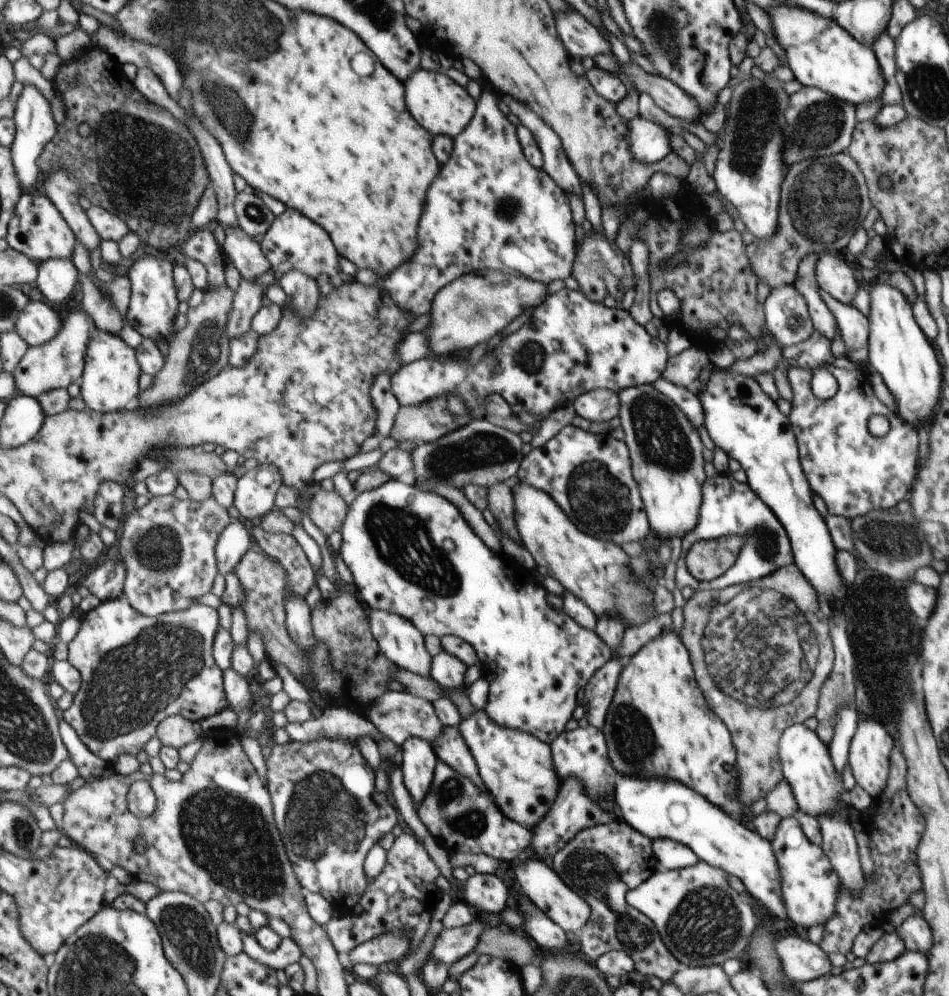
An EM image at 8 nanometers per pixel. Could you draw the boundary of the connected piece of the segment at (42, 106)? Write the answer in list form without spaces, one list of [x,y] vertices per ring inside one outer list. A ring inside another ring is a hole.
[[[26,85],[24,93],[17,103],[17,123],[16,141],[13,145],[13,160],[21,186],[25,193],[30,193],[40,182],[42,168],[40,158],[44,155],[50,142],[53,142],[59,134],[60,124],[57,122],[52,102],[33,85]]]

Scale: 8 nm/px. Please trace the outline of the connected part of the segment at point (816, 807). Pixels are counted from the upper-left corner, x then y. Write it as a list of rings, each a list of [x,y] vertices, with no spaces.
[[[804,723],[794,724],[786,728],[784,735],[780,739],[778,753],[780,753],[781,768],[784,770],[784,780],[788,782],[792,790],[799,811],[818,818],[823,813],[830,813],[832,809],[835,809],[838,805],[842,805],[847,812],[848,819],[850,818],[849,809],[852,809],[852,806],[848,804],[847,799],[848,792],[850,791],[846,791],[843,788],[842,773],[838,775],[837,770],[833,768],[833,760],[829,756],[828,744],[822,742],[814,730],[805,726]]]

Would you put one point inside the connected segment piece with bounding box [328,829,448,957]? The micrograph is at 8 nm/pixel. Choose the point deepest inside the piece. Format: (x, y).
(402, 898)

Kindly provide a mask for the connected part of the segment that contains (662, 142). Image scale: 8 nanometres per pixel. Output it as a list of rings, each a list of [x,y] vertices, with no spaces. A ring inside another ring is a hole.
[[[632,118],[628,122],[628,144],[634,160],[642,164],[655,164],[669,153],[672,153],[671,134],[654,122],[648,122],[644,118]]]

